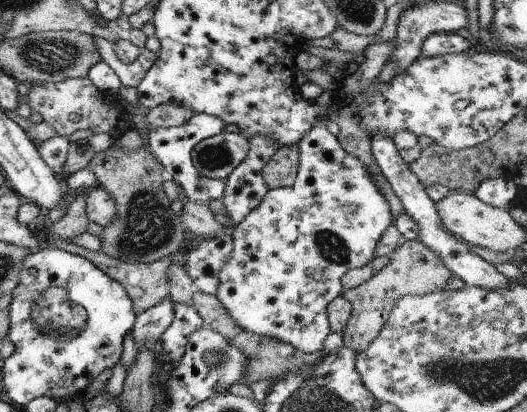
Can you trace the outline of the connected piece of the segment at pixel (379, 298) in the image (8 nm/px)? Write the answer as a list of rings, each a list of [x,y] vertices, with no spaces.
[[[416,239],[405,240],[390,253],[390,261],[366,282],[341,292],[340,295],[351,304],[350,316],[340,332],[343,346],[360,354],[378,336],[382,324],[386,322],[390,309],[398,298],[442,292],[450,278],[452,278],[450,270],[442,266],[442,260],[430,248],[426,248]]]

